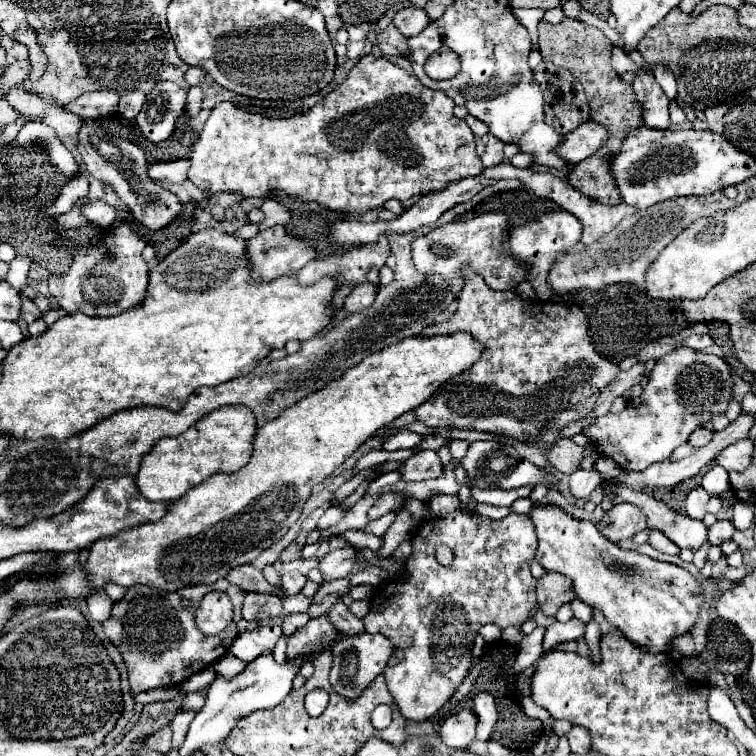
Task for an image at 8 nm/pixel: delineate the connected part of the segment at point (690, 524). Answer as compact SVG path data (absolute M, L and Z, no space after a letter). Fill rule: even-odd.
M624 487L624 491L616 495L616 503L624 503L624 501L640 507L644 515L648 517L648 529L662 531L678 547L700 549L700 545L704 543L704 523L702 521L674 513L662 501L656 501L652 495L642 493L642 491L628 491Z

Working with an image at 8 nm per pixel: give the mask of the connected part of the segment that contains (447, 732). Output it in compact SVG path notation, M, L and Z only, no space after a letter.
M468 709L446 717L440 729L442 741L452 749L466 749L476 737L476 715Z

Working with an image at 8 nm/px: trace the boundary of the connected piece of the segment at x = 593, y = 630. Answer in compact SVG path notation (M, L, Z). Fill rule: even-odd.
M590 621L588 623L588 627L586 627L586 641L588 641L588 645L590 645L590 649L592 649L592 655L590 655L590 659L592 661L600 661L600 651L598 651L598 643L600 643L600 625L596 623L596 621Z

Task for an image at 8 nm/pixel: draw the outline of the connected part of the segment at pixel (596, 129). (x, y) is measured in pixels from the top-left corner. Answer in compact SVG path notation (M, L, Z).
M588 121L564 137L564 143L560 143L560 155L564 155L564 159L576 165L592 157L606 141L608 141L606 127L602 127L600 123Z

